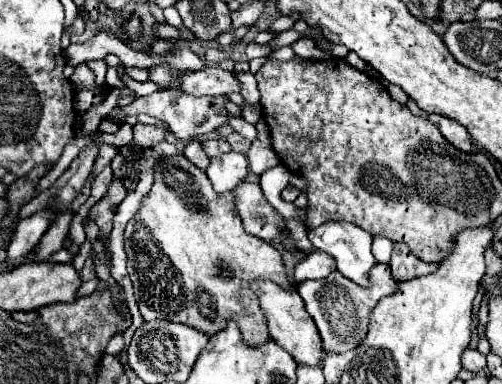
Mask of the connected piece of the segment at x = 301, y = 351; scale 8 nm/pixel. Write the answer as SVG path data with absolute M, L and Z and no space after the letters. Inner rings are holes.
M268 280L252 282L252 290L258 294L262 312L268 318L268 328L270 328L272 340L280 348L284 348L298 364L318 366L318 362L322 360L322 340L320 340L320 334L316 332L314 320L308 316L308 312L304 308L304 302L300 300L300 294L296 290L292 290L292 292L282 290Z

